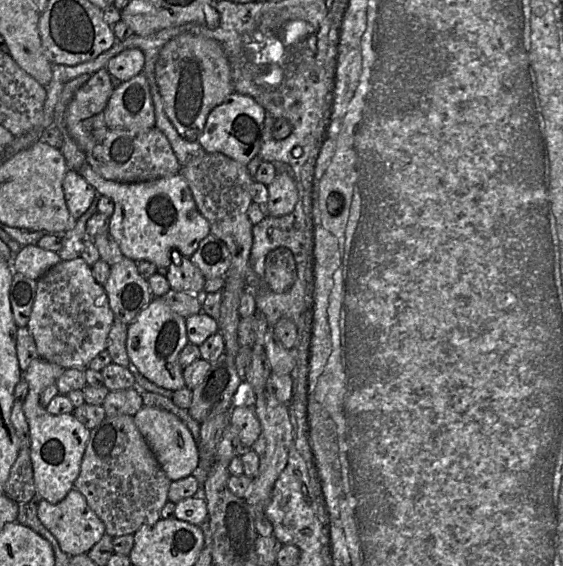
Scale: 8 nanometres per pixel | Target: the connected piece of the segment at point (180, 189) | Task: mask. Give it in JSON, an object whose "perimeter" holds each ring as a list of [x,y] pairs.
{"perimeter":[[[87,161],[77,171],[97,192],[114,202],[114,212],[109,218],[109,232],[118,244],[124,257],[133,261],[149,261],[156,267],[168,268],[174,259],[190,258],[201,240],[210,234],[208,221],[198,211],[186,179],[181,174],[142,183],[119,183],[97,174]]]}

